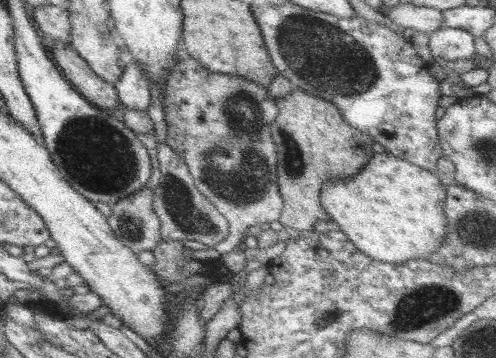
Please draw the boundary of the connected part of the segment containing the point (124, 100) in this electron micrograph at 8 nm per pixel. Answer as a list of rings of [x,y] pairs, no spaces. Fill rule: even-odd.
[[[127,61],[120,80],[114,85],[120,101],[120,109],[147,112],[150,108],[152,102],[149,78],[140,65]]]

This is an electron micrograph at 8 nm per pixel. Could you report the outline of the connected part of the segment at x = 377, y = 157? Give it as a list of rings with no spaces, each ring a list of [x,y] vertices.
[[[374,154],[374,156],[366,163],[366,166],[360,173],[345,179],[344,181],[326,181],[322,185],[322,191],[320,191],[320,202],[327,212],[330,218],[331,225],[334,228],[339,228],[346,236],[348,240],[354,244],[355,249],[362,252],[362,254],[368,256],[374,261],[381,261],[390,264],[404,264],[412,260],[425,260],[428,257],[434,255],[434,251],[442,245],[447,233],[447,216],[443,211],[444,199],[446,198],[446,188],[442,185],[438,175],[432,171],[419,168],[418,165],[410,164],[410,161],[391,156],[390,154]]]

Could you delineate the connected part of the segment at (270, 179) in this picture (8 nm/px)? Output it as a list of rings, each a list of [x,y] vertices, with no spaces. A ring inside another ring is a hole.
[[[185,54],[165,78],[165,104],[165,144],[182,156],[196,189],[229,222],[229,235],[213,248],[220,255],[230,253],[240,245],[240,238],[250,226],[279,220],[283,198],[277,184],[276,144],[271,136],[271,124],[276,120],[279,110],[267,88],[252,80],[245,80],[245,77],[210,72]]]

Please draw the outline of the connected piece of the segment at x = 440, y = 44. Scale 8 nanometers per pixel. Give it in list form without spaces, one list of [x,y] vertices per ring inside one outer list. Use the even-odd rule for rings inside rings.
[[[441,27],[429,35],[429,49],[432,58],[440,56],[452,64],[475,54],[474,40],[476,37],[467,30]]]

